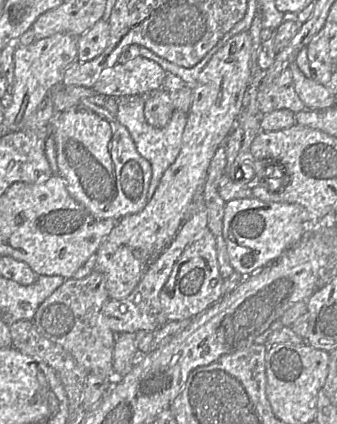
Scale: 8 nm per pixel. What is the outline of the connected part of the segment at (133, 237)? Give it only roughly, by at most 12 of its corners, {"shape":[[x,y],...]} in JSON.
{"shape":[[250,35],[228,40],[193,85],[179,156],[145,208],[95,252],[122,300],[170,245],[251,77]]}

